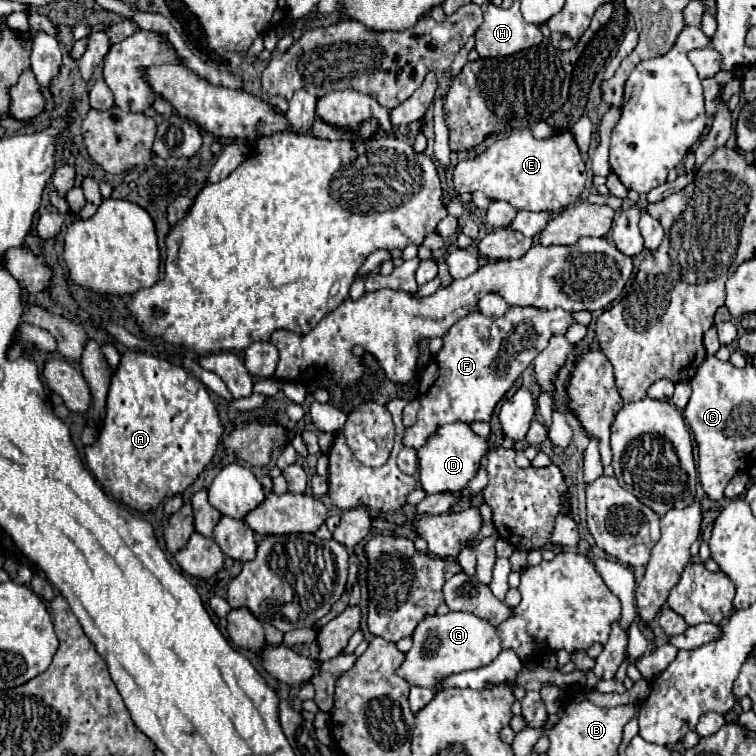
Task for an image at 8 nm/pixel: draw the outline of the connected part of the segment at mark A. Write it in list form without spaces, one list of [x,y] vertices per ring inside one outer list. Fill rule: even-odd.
[[[130,350],[112,374],[106,418],[96,444],[86,446],[86,464],[114,500],[150,512],[198,478],[212,460],[220,436],[218,412],[200,380],[166,358]]]

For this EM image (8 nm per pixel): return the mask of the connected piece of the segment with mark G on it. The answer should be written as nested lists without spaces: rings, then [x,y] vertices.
[[[448,612],[446,616],[426,616],[418,624],[412,638],[414,646],[406,654],[404,664],[398,668],[398,674],[412,686],[434,686],[440,678],[448,674],[488,666],[502,652],[496,628],[488,624],[488,620],[482,620],[470,612]]]

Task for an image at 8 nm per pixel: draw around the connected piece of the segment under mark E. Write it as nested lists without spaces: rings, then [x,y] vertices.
[[[528,129],[514,130],[506,138],[496,140],[482,156],[474,160],[464,160],[454,170],[454,186],[456,192],[476,192],[482,190],[490,200],[506,200],[516,210],[532,212],[549,211],[558,213],[570,204],[574,204],[586,186],[586,164],[580,156],[580,150],[570,134],[570,130],[562,130],[552,138],[536,140]]]

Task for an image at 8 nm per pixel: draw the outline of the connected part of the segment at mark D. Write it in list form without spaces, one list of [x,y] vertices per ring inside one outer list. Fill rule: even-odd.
[[[446,424],[444,428],[438,428],[438,434],[428,440],[424,448],[418,450],[418,468],[420,468],[420,486],[426,494],[442,494],[452,492],[456,496],[462,494],[462,490],[468,486],[468,482],[476,476],[480,458],[492,448],[492,442],[484,442],[478,438],[468,424]]]

